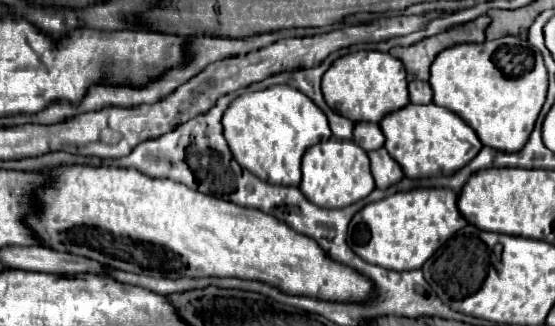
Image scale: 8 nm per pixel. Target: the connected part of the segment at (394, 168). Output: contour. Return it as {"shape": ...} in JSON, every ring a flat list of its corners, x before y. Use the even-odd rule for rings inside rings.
{"shape":[[384,147,370,151,368,157,370,157,370,171,372,171,372,177,374,177,378,189,388,189,390,185,398,183,404,177,402,169,388,155,388,151]]}

